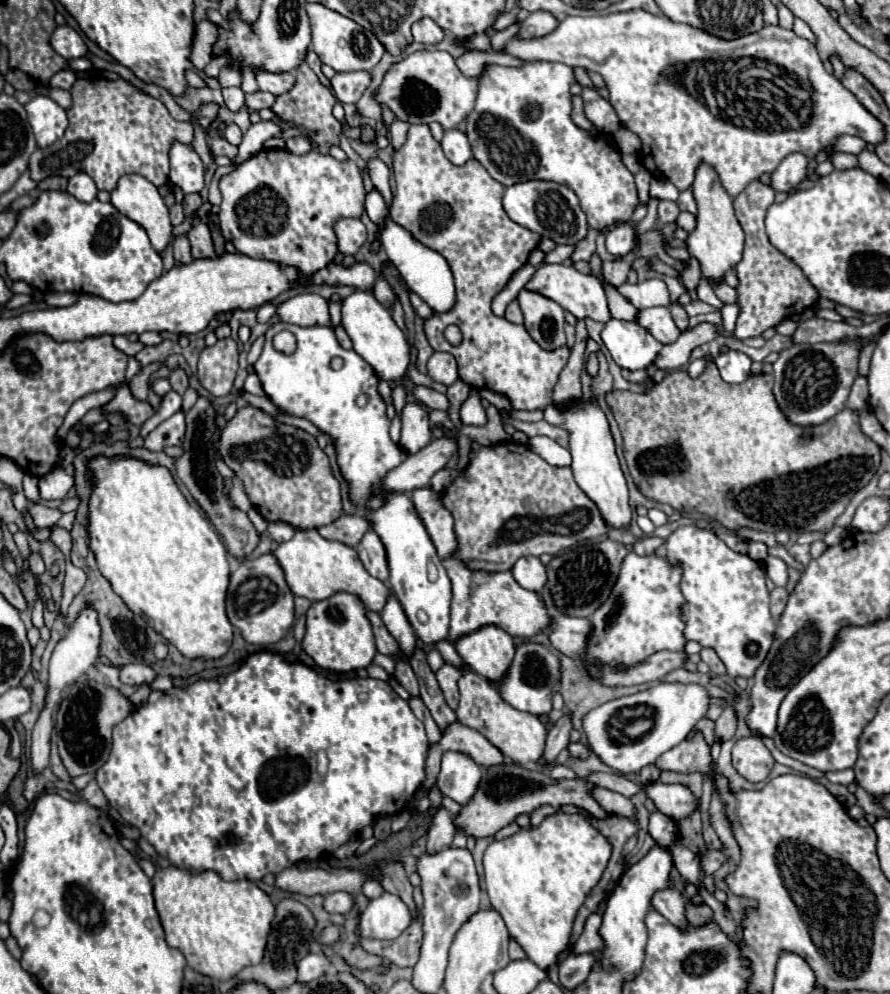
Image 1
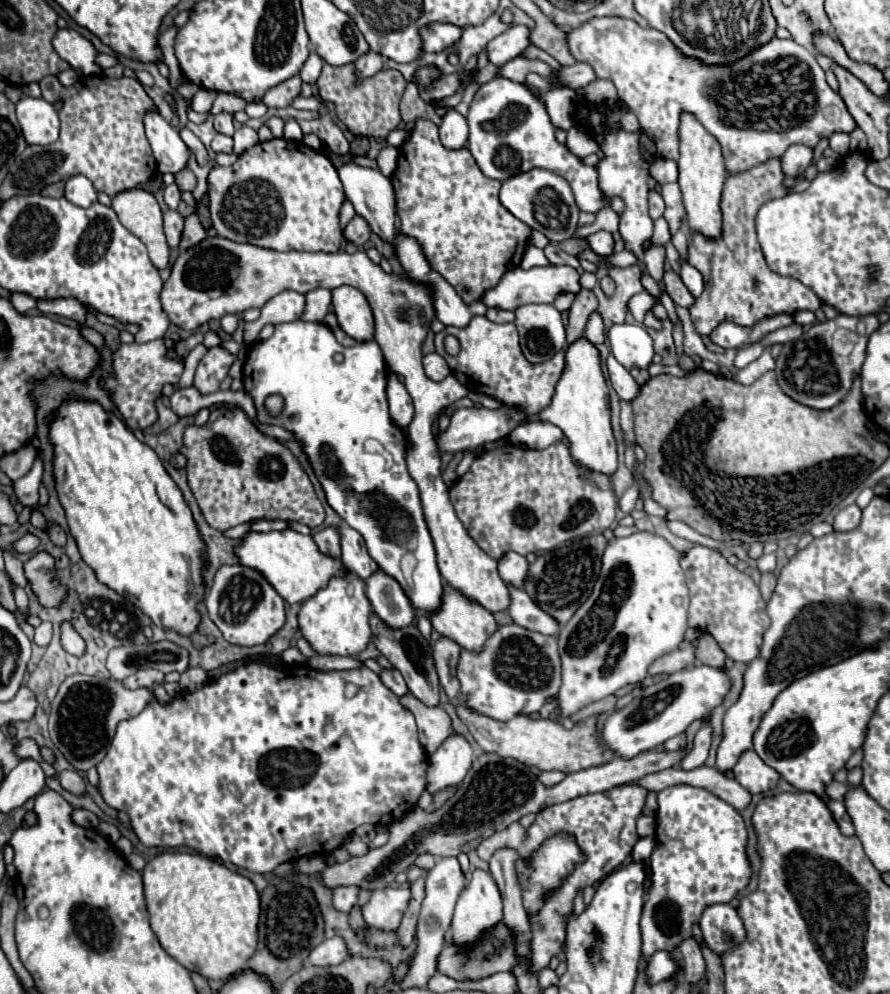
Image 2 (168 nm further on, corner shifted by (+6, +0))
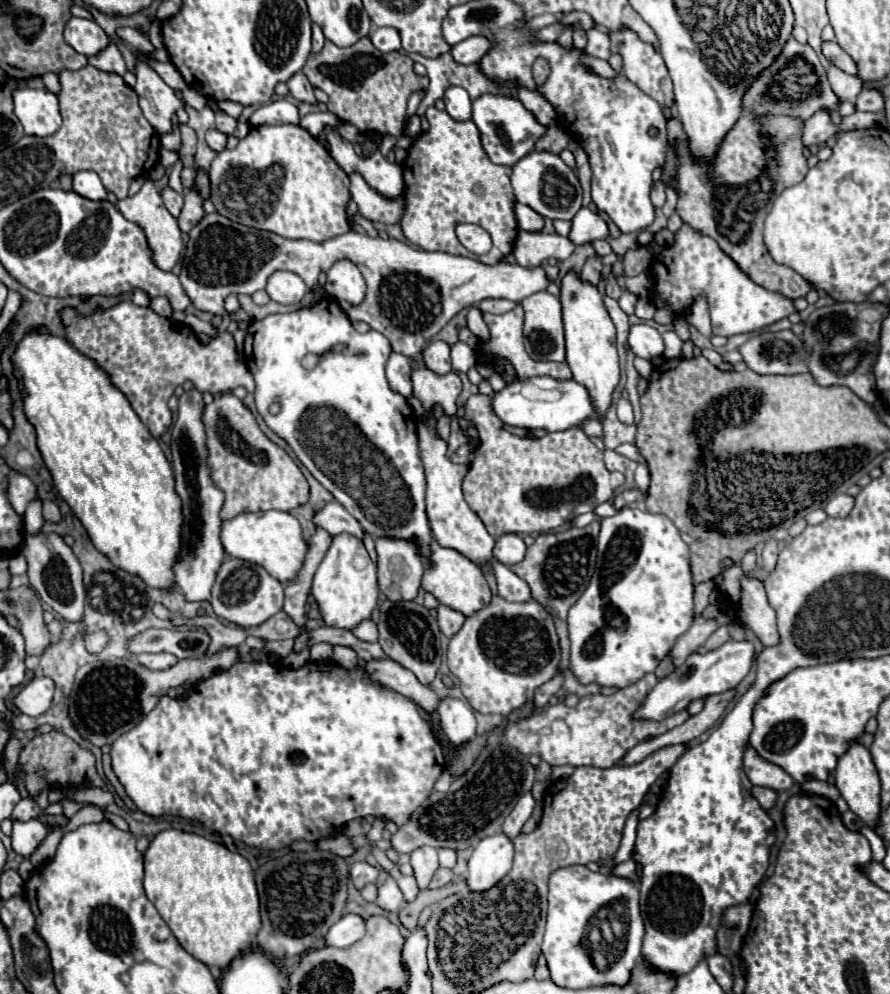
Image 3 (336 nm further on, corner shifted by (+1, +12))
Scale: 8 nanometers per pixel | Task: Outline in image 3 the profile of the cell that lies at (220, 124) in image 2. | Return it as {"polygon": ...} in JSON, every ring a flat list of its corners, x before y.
{"polygon":[[217,112,217,130,219,132,229,136,229,134,235,132,235,126,237,126,237,122,231,116,227,116,225,112]]}

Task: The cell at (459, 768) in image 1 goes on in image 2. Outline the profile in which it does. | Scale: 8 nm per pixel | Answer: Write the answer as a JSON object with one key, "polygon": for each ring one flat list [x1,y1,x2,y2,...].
{"polygon":[[460,734,450,736,430,756,430,766,426,774,426,790,430,794,436,794,452,786,456,788,458,784,462,784,470,766,472,766,472,748,468,740]]}

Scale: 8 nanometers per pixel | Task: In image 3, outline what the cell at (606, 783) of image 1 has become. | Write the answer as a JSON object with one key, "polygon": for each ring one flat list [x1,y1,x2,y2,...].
{"polygon":[[755,786,755,788,753,788,753,796,759,800,759,804,761,804,765,810,775,808,775,802,777,802,777,792,775,792,775,790]]}

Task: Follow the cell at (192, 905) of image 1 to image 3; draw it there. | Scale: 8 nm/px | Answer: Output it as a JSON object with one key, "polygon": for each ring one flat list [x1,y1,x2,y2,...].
{"polygon":[[171,828,159,832,151,840,145,852,145,892,181,946,207,966,227,968,233,958,251,948,251,942,261,928,259,896,249,862,241,854,229,852,223,844,211,842,191,832]]}

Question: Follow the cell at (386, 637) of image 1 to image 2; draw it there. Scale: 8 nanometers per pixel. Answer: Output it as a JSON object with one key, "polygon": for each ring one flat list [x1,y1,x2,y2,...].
{"polygon":[[370,614,370,628,372,628,372,636,374,636,376,648,404,676,404,680,408,684,408,690,422,704,426,704,426,706,438,706,440,704,440,682,438,682,436,670,434,670,434,662,432,662,432,646,422,638,420,630,414,624,406,626,402,630,392,630,376,614]]}

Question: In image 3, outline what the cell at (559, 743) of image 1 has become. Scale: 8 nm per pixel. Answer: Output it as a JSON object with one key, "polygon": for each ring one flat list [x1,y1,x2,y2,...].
{"polygon":[[629,506,621,508,611,518,603,518,601,520,601,532,599,532,599,538,597,538,595,574,591,576,591,582,589,582,587,590,581,594,581,598,575,602,575,606,571,606,569,620,567,620,569,622,569,640,571,640,571,670,577,676,577,680,583,682,583,684,595,682,599,686,611,686,611,688,625,688,625,686,635,684,645,674,655,672,657,664,669,654,675,640,689,630,689,626,693,624,693,618,695,616,693,616,693,582,691,582,691,570,689,570,689,546,681,540,681,534,675,528,675,524,663,514,651,514,647,510,629,508]]}

